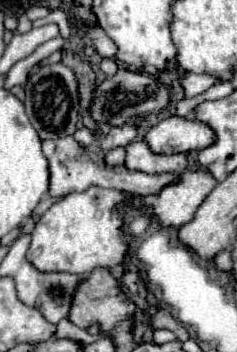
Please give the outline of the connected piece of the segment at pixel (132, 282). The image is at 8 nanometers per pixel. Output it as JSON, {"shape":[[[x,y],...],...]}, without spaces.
{"shape":[[[126,269],[120,281],[128,287],[130,293],[136,293],[136,291],[138,291],[138,283],[140,283],[140,275],[138,275],[136,271],[128,271],[128,269]]]}

